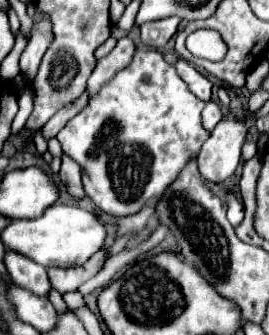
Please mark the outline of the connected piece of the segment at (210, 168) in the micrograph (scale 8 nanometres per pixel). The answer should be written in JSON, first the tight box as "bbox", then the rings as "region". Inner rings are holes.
{"bbox":[197,118,249,182],"region":[[[227,118],[221,120],[211,136],[205,140],[197,164],[201,176],[205,176],[211,182],[225,182],[239,166],[241,160],[241,146],[247,140],[249,128],[243,120]]]}

